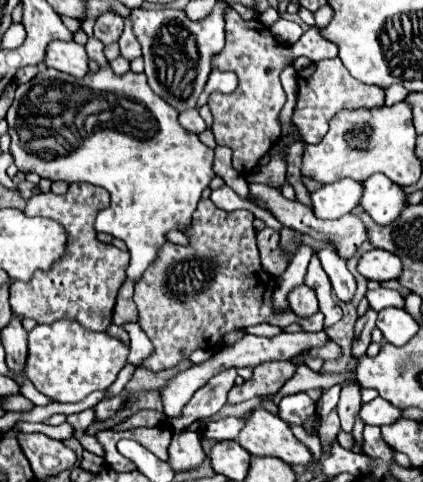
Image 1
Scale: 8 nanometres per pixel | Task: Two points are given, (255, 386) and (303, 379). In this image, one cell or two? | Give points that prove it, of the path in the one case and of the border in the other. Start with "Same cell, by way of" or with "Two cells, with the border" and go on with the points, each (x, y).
Two cells, with the border (274, 395), (277, 394), (284, 387), (284, 384), (288, 380), (290, 380), (290, 378), (292, 378), (292, 376), (296, 373), (297, 367)

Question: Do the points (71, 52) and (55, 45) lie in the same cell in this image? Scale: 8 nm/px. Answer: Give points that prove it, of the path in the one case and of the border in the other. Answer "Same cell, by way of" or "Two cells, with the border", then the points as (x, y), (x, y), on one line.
Same cell, by way of (63, 46)

